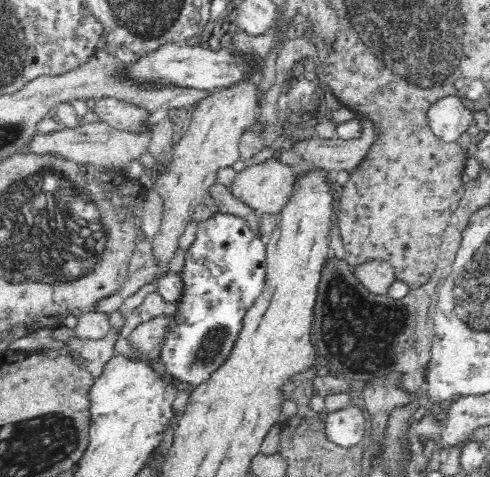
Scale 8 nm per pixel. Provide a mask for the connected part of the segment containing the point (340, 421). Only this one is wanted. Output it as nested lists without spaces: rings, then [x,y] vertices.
[[[346,405],[346,408],[342,408],[336,412],[325,412],[322,416],[322,421],[324,422],[327,438],[337,446],[350,448],[358,443],[363,443],[363,441],[367,439],[364,435],[366,430],[366,418],[364,418],[361,408]]]

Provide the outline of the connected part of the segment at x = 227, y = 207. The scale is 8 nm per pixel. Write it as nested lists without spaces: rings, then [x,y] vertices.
[[[214,183],[209,188],[209,197],[214,201],[214,204],[218,206],[219,211],[223,214],[238,215],[244,219],[250,229],[256,234],[258,231],[259,214],[248,206],[248,203],[244,202],[240,197],[236,198],[229,186]]]

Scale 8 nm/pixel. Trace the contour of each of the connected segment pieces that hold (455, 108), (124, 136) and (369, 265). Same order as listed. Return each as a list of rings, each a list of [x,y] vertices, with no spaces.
[[[444,95],[430,108],[428,118],[434,135],[446,142],[454,142],[473,124],[473,114],[456,95]]]
[[[100,120],[99,122],[94,122],[92,126],[83,124],[75,129],[65,128],[45,135],[38,134],[33,137],[32,142],[29,142],[25,151],[34,152],[37,155],[57,152],[64,158],[74,162],[92,162],[96,166],[114,166],[125,169],[130,162],[139,159],[140,156],[143,156],[148,151],[150,141],[151,131],[148,124],[142,130],[134,132],[133,130],[119,130]]]
[[[374,259],[355,267],[356,276],[372,294],[387,295],[396,277],[389,260]]]

